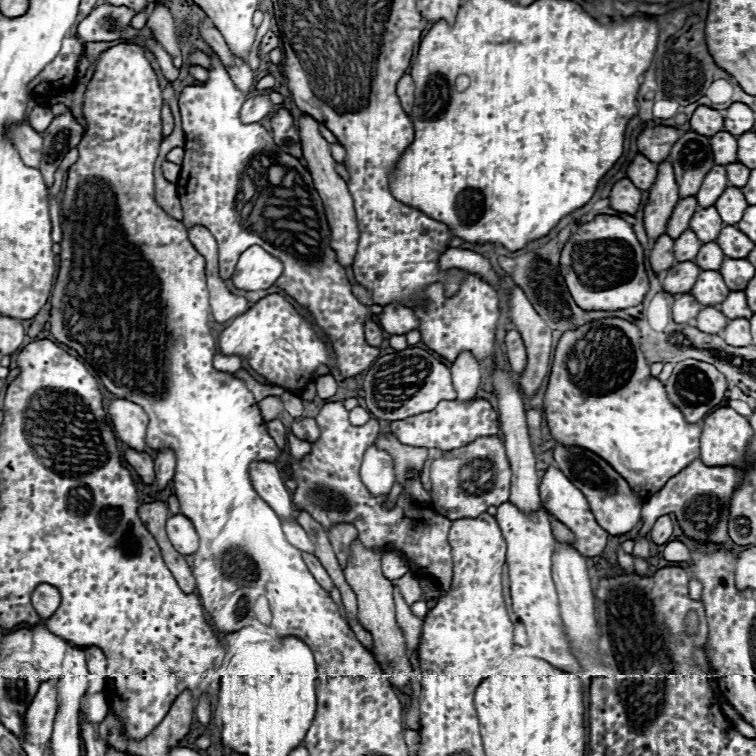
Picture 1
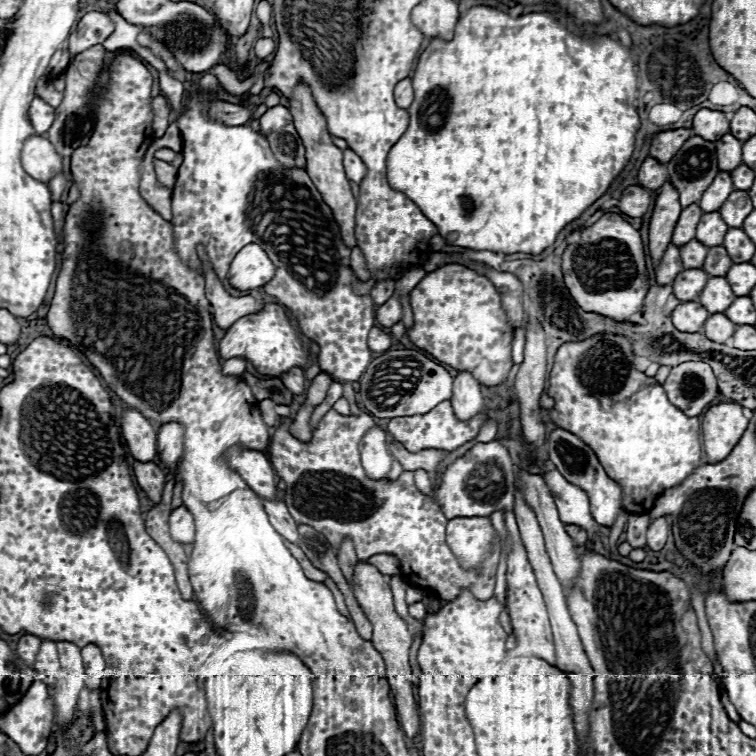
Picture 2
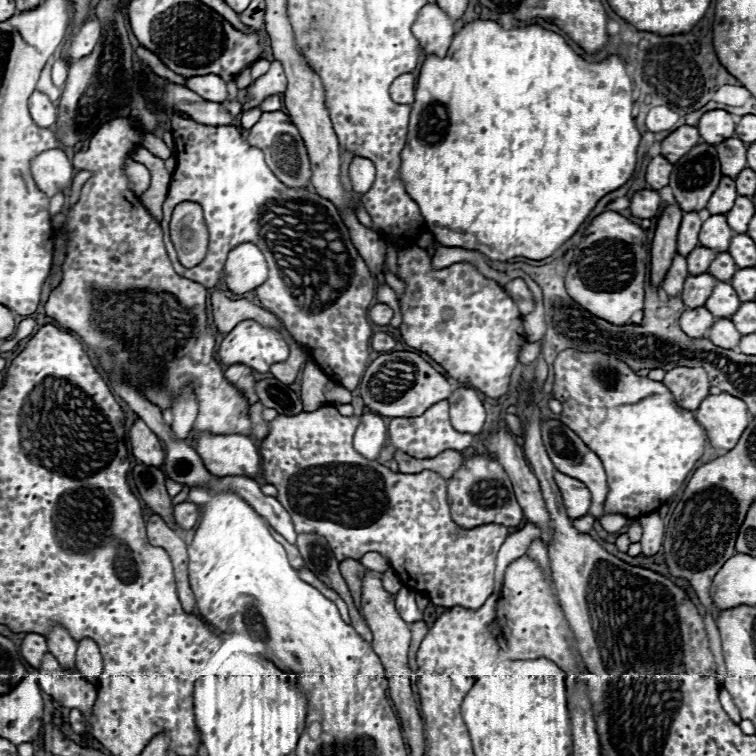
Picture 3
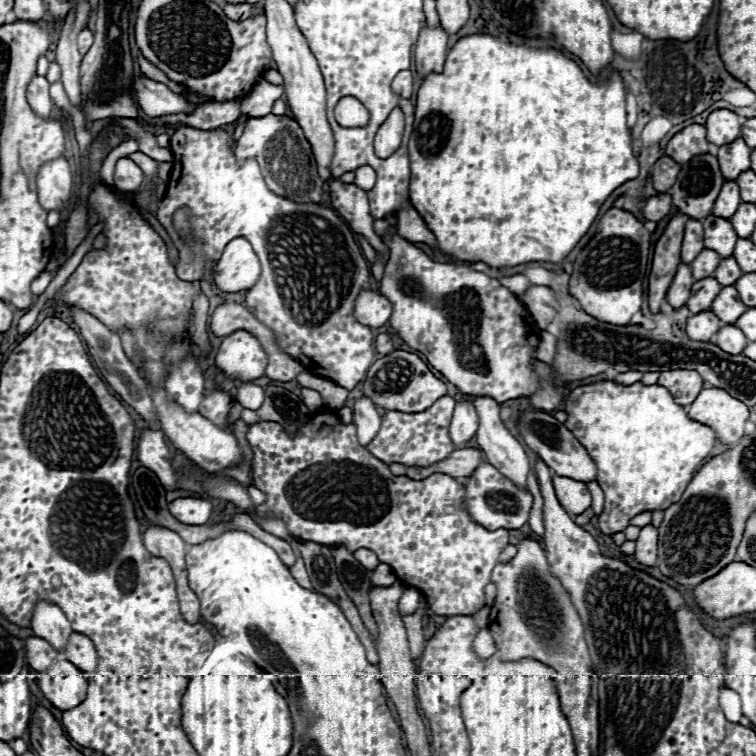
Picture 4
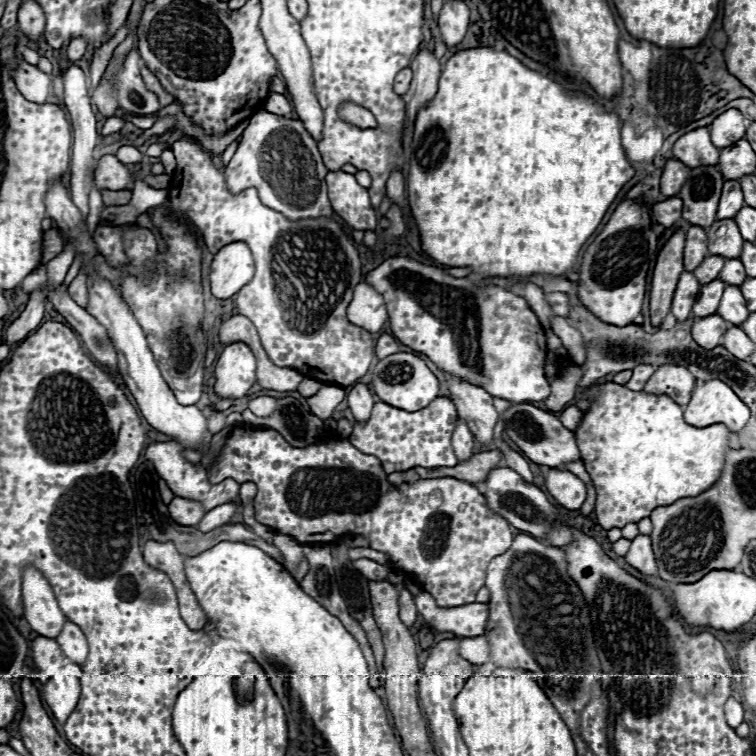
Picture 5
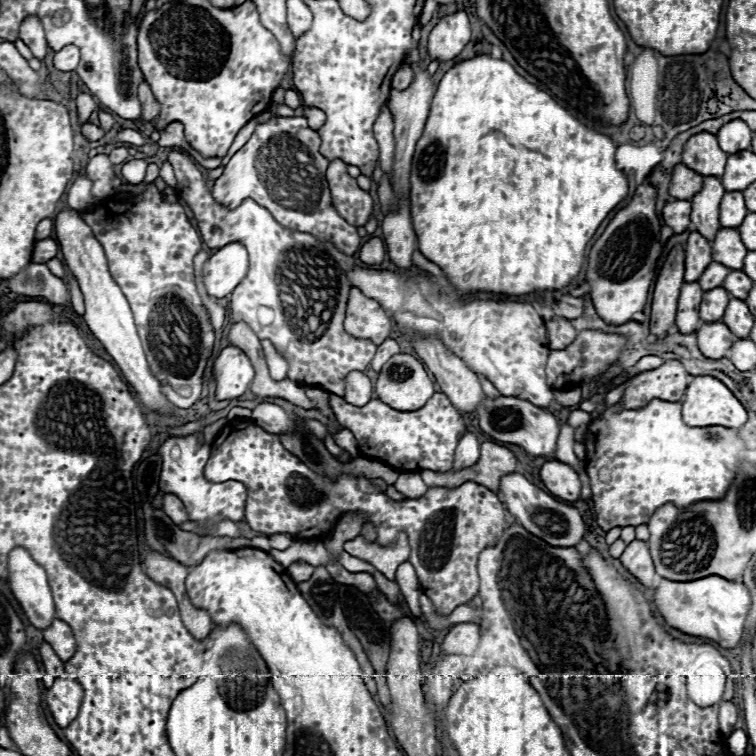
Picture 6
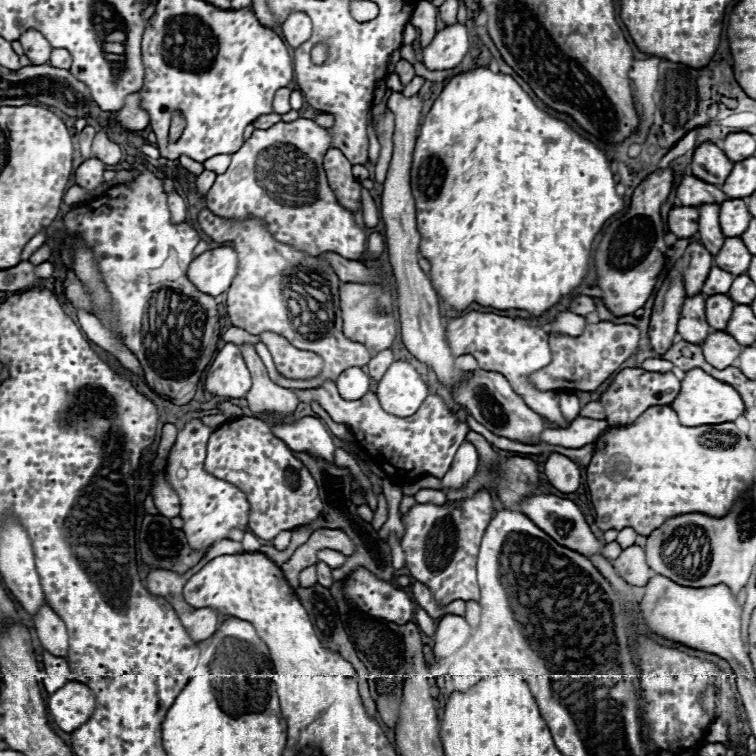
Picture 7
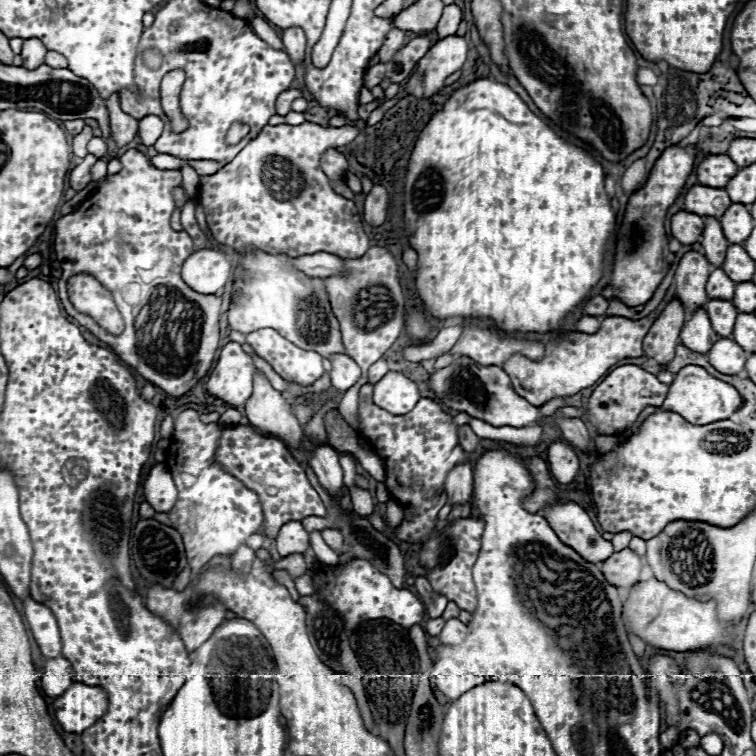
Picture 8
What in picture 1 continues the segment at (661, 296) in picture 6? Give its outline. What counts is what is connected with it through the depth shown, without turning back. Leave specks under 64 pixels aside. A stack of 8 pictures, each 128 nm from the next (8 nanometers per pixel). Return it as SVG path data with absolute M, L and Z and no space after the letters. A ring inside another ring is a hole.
M664 160L658 164L656 182L650 188L650 196L644 206L644 224L646 224L648 238L652 242L660 234L666 234L666 222L678 200L680 196L678 196L678 184L674 180L672 164L670 160Z

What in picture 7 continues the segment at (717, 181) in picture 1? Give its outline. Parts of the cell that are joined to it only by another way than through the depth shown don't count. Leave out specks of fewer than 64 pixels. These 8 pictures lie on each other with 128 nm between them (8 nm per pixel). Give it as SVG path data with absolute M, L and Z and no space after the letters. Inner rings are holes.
M724 200L720 204L720 226L724 236L742 236L752 220L748 206L744 200Z

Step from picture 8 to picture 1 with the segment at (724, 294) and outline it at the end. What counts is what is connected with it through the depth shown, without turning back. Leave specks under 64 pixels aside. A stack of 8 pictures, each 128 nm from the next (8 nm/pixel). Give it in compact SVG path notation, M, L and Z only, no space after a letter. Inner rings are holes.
M692 230L684 232L684 236L680 236L680 240L674 240L674 258L678 262L686 262L686 260L694 260L698 250L700 250L700 240L696 238L696 234Z

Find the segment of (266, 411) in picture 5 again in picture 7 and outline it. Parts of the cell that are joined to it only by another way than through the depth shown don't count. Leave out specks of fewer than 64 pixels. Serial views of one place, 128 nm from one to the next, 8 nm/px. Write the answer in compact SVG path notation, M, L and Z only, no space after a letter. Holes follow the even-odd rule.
M304 416L294 422L278 422L272 426L272 432L282 442L286 442L290 450L308 452L312 456L334 462L336 446L332 434L328 432L326 424L320 418Z

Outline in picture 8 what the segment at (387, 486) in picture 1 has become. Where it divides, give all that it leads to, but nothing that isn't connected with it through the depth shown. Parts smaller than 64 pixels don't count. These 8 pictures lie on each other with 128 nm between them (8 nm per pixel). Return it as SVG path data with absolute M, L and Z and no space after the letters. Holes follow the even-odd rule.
M336 354L330 358L332 362L332 370L330 370L330 378L332 378L332 386L340 392L346 392L348 388L352 388L358 378L360 378L360 366L344 354Z

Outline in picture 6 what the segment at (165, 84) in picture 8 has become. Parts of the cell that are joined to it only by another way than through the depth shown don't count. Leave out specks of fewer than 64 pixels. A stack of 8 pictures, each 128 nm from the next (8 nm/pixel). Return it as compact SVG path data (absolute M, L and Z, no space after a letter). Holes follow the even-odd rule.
M174 121L168 124L165 129L160 131L158 144L161 147L180 148L183 151L186 151L184 148L188 148L189 144L185 141L186 138L184 138L183 124Z

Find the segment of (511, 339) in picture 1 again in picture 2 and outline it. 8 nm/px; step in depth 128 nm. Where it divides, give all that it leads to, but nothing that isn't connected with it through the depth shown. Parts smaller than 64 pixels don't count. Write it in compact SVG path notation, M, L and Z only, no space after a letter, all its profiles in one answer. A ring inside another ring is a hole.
M516 328L512 340L512 360L514 364L522 364L522 358L524 358L524 330Z

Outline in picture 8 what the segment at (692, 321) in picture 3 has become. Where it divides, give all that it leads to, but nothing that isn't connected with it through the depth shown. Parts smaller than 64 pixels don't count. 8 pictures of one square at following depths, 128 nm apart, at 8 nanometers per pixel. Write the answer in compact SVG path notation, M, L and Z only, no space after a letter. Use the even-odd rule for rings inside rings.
M720 338L708 350L708 362L722 374L740 374L748 360L748 352L742 350L734 340Z

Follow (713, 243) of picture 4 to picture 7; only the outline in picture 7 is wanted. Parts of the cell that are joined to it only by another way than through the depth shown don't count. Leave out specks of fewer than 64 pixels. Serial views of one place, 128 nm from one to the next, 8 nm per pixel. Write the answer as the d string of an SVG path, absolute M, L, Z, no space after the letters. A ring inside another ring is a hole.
M726 238L720 252L714 256L716 266L734 276L746 274L750 260L752 260L752 254L748 252L748 248L744 248L744 242L740 238Z

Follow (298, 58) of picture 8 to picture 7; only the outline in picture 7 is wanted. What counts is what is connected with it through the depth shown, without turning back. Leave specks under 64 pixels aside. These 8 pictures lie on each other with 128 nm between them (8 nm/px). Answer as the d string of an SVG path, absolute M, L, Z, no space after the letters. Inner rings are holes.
M290 12L288 18L282 24L282 32L284 32L284 40L292 46L298 48L302 42L306 42L312 34L312 22L308 20L308 16L304 12Z

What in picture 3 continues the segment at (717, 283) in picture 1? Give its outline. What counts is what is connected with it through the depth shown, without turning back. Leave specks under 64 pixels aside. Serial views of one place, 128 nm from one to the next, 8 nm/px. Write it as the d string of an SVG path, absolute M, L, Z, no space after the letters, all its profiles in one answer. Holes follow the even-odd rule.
M718 282L704 306L718 318L720 316L728 316L730 318L738 310L740 300L738 300L734 288L728 282Z

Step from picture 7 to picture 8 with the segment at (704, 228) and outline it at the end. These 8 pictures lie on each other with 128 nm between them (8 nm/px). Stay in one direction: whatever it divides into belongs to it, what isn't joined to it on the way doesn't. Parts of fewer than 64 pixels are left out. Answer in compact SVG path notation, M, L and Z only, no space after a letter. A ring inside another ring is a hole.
M706 216L706 224L704 224L704 232L702 232L702 248L704 248L708 262L714 266L720 266L724 262L728 244L730 242L724 238L718 218Z

